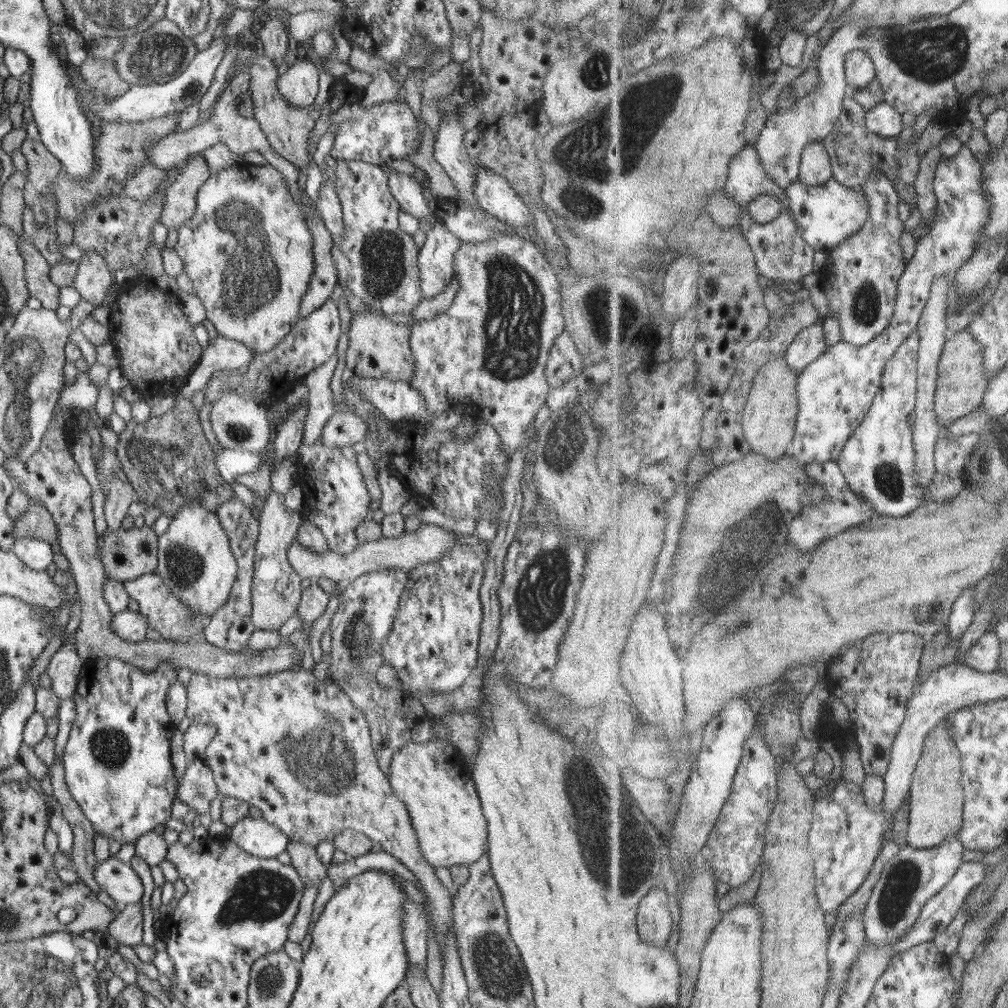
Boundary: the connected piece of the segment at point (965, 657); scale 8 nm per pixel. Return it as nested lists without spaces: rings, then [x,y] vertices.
[[[989,630],[974,648],[959,655],[959,662],[969,664],[984,672],[996,672],[1003,661],[1001,645],[995,631]]]

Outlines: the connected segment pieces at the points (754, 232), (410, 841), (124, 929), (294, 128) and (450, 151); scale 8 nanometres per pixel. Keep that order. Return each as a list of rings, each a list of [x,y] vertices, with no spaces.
[[[784,206],[784,214],[767,223],[757,221],[754,215],[747,211],[743,214],[741,225],[756,251],[761,274],[772,282],[779,283],[786,280],[804,283],[806,276],[816,272],[817,248],[804,238],[791,208]]]
[[[302,665],[300,667],[291,667],[290,669],[282,670],[280,672],[276,672],[274,674],[264,674],[264,677],[257,677],[257,676],[250,676],[244,674],[244,677],[229,677],[229,678],[214,678],[211,675],[205,675],[201,676],[199,673],[193,673],[191,676],[191,679],[189,681],[189,686],[186,687],[187,690],[187,709],[186,714],[187,717],[192,720],[194,723],[202,723],[205,725],[210,726],[214,731],[214,736],[212,737],[212,740],[209,742],[209,745],[205,748],[205,754],[204,754],[204,761],[208,765],[208,768],[213,772],[215,783],[218,787],[218,792],[226,797],[231,797],[235,799],[239,799],[242,801],[248,802],[248,804],[253,805],[254,807],[260,809],[260,812],[263,813],[263,819],[267,820],[269,824],[275,825],[276,828],[278,828],[284,835],[289,839],[289,842],[296,842],[296,843],[304,843],[304,845],[310,844],[312,847],[316,847],[318,843],[322,841],[327,841],[328,843],[333,843],[333,840],[335,837],[342,833],[344,830],[352,829],[356,832],[360,832],[364,834],[368,839],[370,839],[372,842],[376,842],[381,844],[382,852],[390,853],[394,858],[396,858],[400,863],[402,863],[404,866],[410,870],[416,876],[416,879],[422,884],[421,886],[424,889],[424,892],[426,895],[428,895],[428,898],[430,898],[430,906],[432,910],[432,914],[434,915],[435,919],[435,925],[436,925],[436,932],[435,933],[435,939],[439,944],[439,950],[440,954],[442,955],[442,961],[443,956],[446,954],[446,942],[448,942],[448,931],[449,928],[452,927],[452,893],[453,890],[449,890],[446,886],[442,885],[442,882],[436,877],[435,875],[435,868],[424,859],[422,856],[422,851],[420,851],[420,847],[418,847],[418,839],[416,839],[416,833],[414,833],[414,829],[412,829],[412,823],[410,823],[410,815],[408,815],[408,811],[406,811],[406,807],[404,807],[404,802],[400,801],[396,795],[394,795],[394,791],[392,790],[392,787],[390,786],[389,779],[386,776],[386,773],[379,767],[378,761],[376,760],[375,752],[372,748],[372,739],[370,738],[369,733],[369,726],[368,721],[365,719],[365,716],[363,715],[363,712],[360,712],[359,708],[356,708],[355,704],[352,704],[351,697],[347,695],[343,691],[342,688],[338,687],[338,685],[333,684],[332,682],[329,682],[327,679],[325,679],[323,682],[320,682],[312,675],[312,671],[305,670],[302,668]]]
[[[141,902],[125,905],[109,924],[110,936],[118,943],[133,948],[143,942],[142,924]]]
[[[257,55],[250,60],[249,90],[253,100],[254,119],[259,122],[261,130],[270,143],[270,146],[280,156],[289,160],[301,172],[309,167],[308,135],[315,128],[316,120],[320,116],[322,106],[314,104],[305,108],[292,106],[277,89],[276,79],[279,77],[277,64],[264,55]]]
[[[458,110],[442,118],[433,146],[434,158],[453,180],[457,201],[470,208],[481,208],[474,196],[477,167],[464,147],[466,131],[458,121]]]

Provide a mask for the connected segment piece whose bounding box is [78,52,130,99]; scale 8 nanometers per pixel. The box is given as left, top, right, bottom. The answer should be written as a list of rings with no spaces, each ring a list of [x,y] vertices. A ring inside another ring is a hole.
[[[88,52],[79,72],[91,90],[91,93],[104,95],[109,99],[119,97],[129,89],[130,84],[119,75],[115,62],[109,58],[97,58]]]

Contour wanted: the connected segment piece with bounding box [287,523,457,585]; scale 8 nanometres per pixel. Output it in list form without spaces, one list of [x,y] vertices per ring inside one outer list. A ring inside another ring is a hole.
[[[422,524],[412,533],[405,533],[398,537],[382,538],[377,541],[358,543],[357,547],[348,554],[334,551],[314,552],[300,542],[291,544],[287,550],[287,557],[291,567],[302,577],[315,582],[318,578],[330,578],[343,585],[351,583],[355,578],[366,573],[374,573],[384,569],[402,569],[410,572],[419,565],[434,562],[444,558],[457,545],[457,534],[451,528],[443,525]]]

